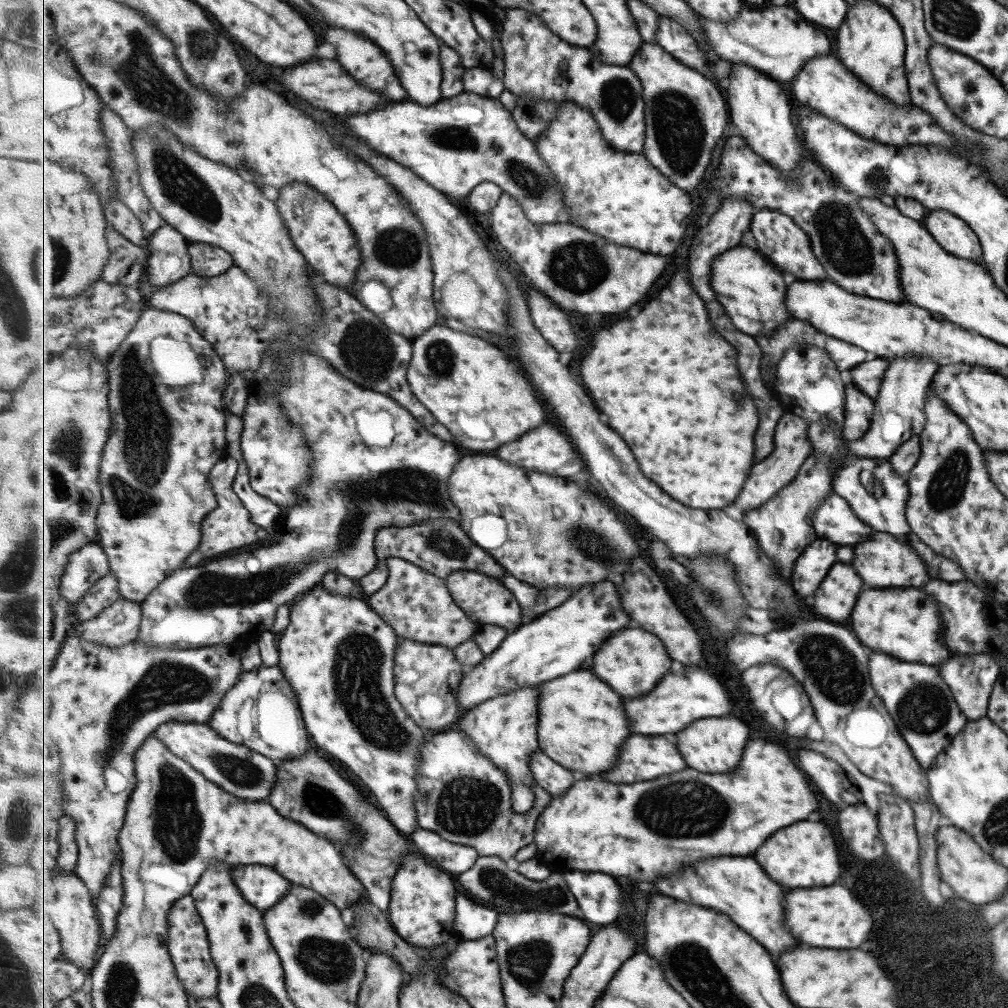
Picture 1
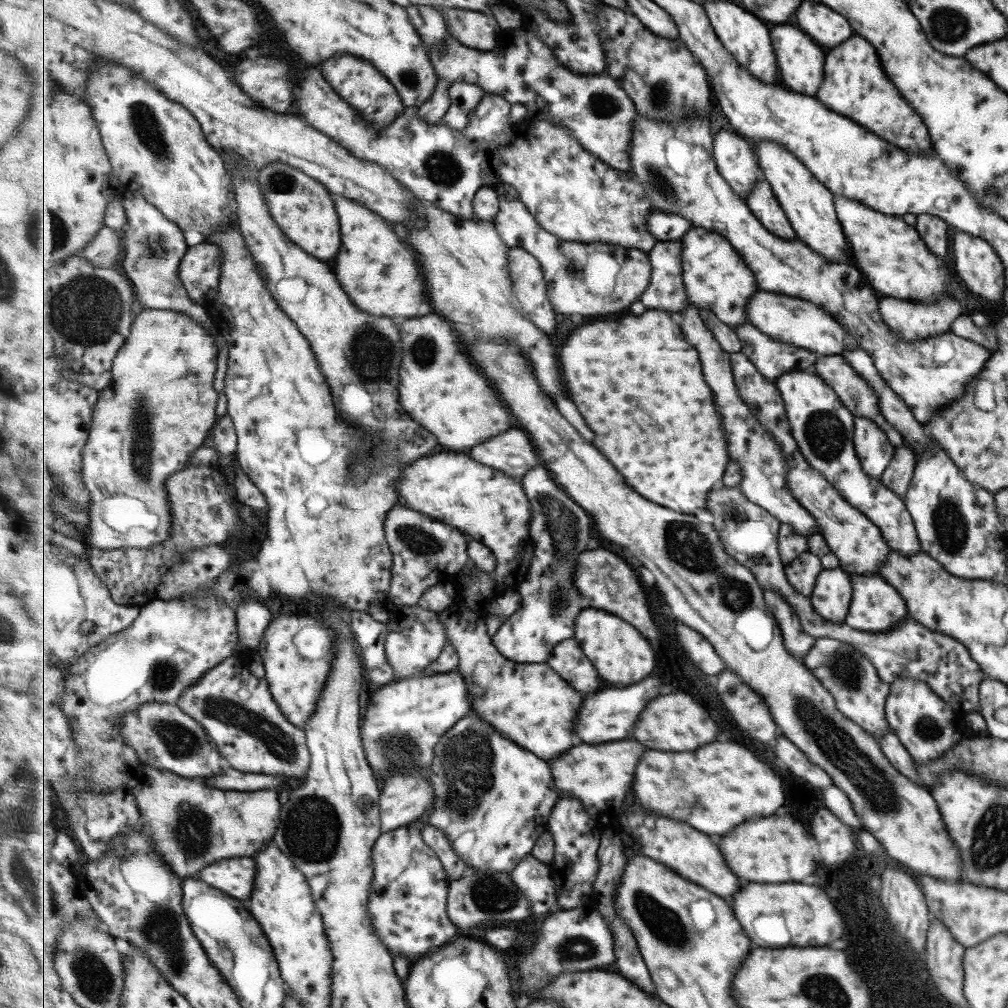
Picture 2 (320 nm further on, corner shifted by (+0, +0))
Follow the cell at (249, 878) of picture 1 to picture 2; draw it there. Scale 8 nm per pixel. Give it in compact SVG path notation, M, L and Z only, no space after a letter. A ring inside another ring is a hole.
M231 857L206 866L197 878L248 903L256 885L257 873L254 858Z

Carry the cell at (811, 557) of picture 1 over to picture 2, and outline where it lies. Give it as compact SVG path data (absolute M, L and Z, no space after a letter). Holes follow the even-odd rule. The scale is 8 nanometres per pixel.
M802 552L791 564L786 565L786 574L789 583L793 585L799 594L809 596L816 585L822 563L819 558L810 552Z

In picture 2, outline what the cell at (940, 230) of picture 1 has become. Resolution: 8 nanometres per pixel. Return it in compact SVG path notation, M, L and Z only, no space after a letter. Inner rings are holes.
M959 230L949 232L951 252L953 252L953 274L964 289L985 298L987 302L1002 301L1004 289L1004 268L993 248L982 238L965 234Z

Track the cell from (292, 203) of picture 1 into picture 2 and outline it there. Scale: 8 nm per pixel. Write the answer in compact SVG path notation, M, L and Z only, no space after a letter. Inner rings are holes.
M279 161L270 162L261 168L256 180L272 217L293 242L322 261L331 260L340 253L343 244L340 218L335 212L336 202L320 180L315 180L289 163Z

